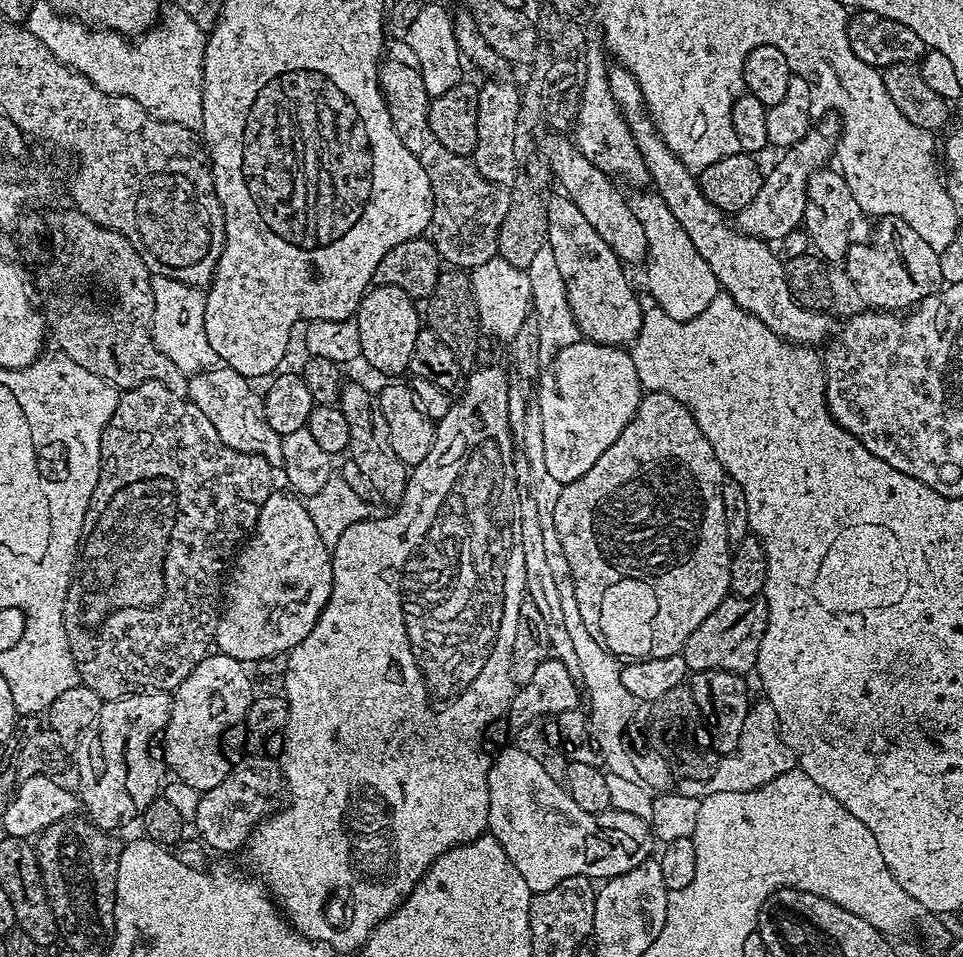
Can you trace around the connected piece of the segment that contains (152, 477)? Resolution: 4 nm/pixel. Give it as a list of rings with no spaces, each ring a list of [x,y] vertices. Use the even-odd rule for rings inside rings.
[[[156,380],[142,382],[136,388],[127,389],[117,399],[114,414],[102,430],[100,477],[98,486],[94,486],[90,506],[86,510],[78,567],[75,569],[72,585],[68,588],[64,607],[62,636],[70,642],[76,674],[81,685],[94,690],[103,701],[133,696],[135,692],[175,693],[177,686],[190,674],[190,670],[194,670],[194,666],[198,666],[198,662],[202,662],[204,657],[209,655],[210,645],[216,639],[216,623],[220,621],[222,611],[222,577],[233,563],[238,549],[255,528],[266,498],[270,498],[274,491],[272,472],[273,465],[266,463],[262,457],[226,446],[226,442],[218,438],[218,430],[214,430],[210,418],[206,418],[206,414],[202,414],[202,410],[198,410],[198,406],[191,400],[179,392],[172,392],[165,384],[159,384]]]

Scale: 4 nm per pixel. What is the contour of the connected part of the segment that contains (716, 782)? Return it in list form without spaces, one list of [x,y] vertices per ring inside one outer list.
[[[766,698],[753,699],[745,724],[740,728],[739,735],[735,737],[733,752],[724,752],[718,758],[718,766],[713,776],[704,781],[702,792],[709,796],[715,792],[726,790],[754,790],[776,780],[785,779],[791,768],[797,767],[794,750],[784,741],[784,731],[780,728],[778,714],[774,710],[774,702]]]

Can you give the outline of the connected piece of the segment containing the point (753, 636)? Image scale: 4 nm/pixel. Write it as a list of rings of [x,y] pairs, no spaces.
[[[729,594],[714,614],[710,614],[710,618],[706,618],[690,638],[686,638],[682,654],[689,673],[712,670],[751,673],[762,646],[762,634],[766,634],[767,629],[768,608],[763,599]]]

